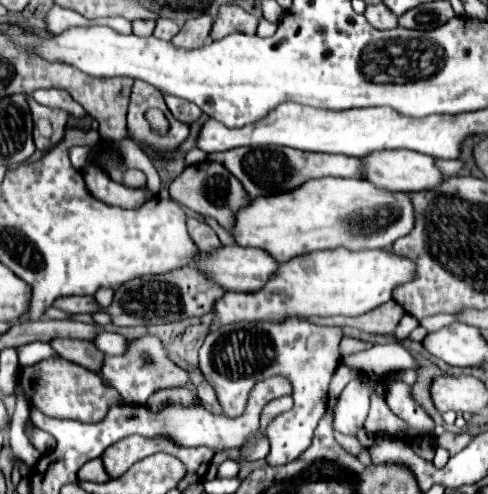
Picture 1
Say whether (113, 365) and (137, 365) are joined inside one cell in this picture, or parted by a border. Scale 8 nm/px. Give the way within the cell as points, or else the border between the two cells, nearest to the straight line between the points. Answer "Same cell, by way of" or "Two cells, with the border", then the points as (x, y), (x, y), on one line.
Same cell, by way of (125, 361)

